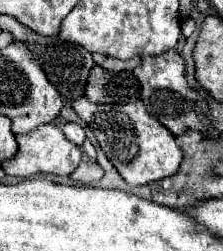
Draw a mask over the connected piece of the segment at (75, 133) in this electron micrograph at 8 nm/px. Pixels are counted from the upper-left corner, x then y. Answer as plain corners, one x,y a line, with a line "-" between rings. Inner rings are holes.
67,123
65,127
63,127
63,133
65,133
65,137
71,141
71,143
75,143
75,145
83,145
83,141
85,141
85,131
81,129
81,125
77,125
77,123

